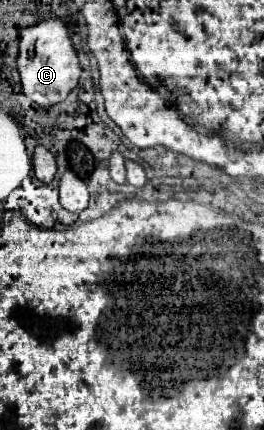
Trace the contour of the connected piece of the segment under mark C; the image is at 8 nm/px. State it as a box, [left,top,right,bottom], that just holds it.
[17,17,81,107]

